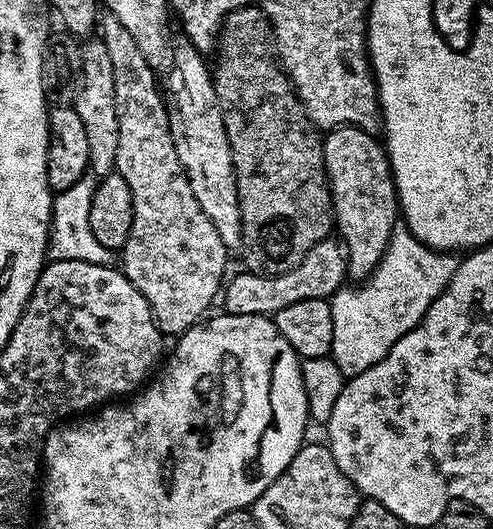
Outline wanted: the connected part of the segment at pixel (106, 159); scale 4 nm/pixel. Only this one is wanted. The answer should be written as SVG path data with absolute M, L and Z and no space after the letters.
M91 39L82 46L83 50L83 80L77 91L73 108L77 111L77 119L85 127L85 135L89 139L89 169L96 178L108 177L115 168L117 159L117 135L119 120L115 106L113 91L113 75L109 63L109 51L105 51L102 39Z

